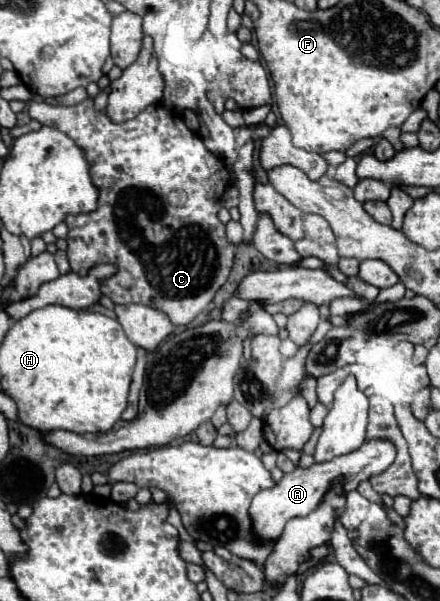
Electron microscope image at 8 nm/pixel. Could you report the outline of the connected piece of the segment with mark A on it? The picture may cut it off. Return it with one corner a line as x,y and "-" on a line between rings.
367,439
359,449
351,451
347,455
339,455
339,457
325,461
325,463
315,463
309,469
297,467
293,473
283,475
283,479
273,489
261,491
253,497
251,507
249,507
249,515
253,521
255,535
263,541
277,539
283,533
283,527
289,519
305,517
311,511
315,511
335,483
341,481
343,493
349,493
349,491
357,489
357,485
361,481
369,481
371,477
387,471
391,467
391,463
395,461
395,455
397,455
397,449
389,439

